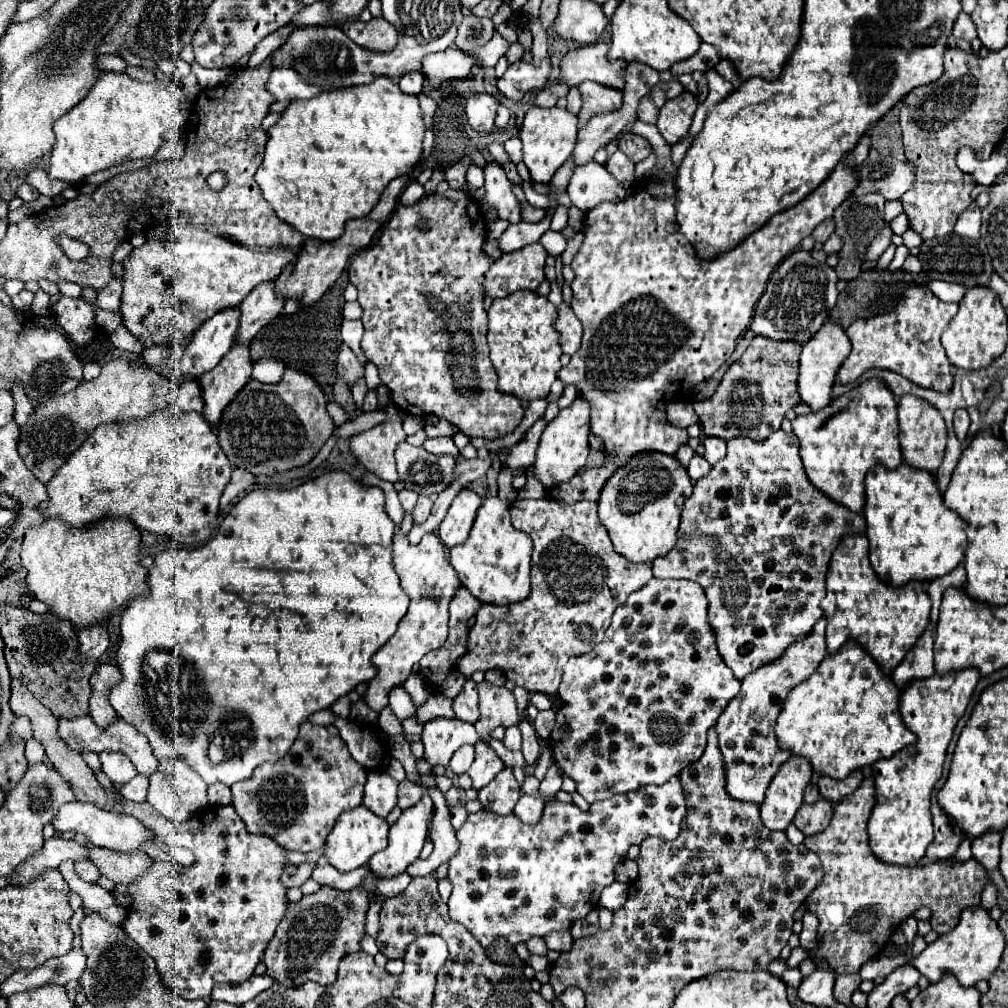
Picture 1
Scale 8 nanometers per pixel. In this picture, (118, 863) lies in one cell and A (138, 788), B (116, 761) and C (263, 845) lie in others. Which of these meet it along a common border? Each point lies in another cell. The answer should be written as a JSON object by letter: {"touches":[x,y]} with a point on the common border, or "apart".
{"A":"apart","B":"apart","C":{"touches":[143,873]}}

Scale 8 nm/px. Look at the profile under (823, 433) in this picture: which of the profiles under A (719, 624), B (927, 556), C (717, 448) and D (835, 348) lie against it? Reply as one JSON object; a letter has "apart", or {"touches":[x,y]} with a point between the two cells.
{"A":{"touches":[814,484]},"B":{"touches":[867,473]},"C":"apart","D":{"touches":[823,406]}}

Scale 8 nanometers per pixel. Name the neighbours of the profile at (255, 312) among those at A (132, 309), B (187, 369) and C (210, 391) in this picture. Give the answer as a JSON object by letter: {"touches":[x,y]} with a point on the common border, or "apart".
{"A":{"touches":[255,287]},"B":{"touches":[239,323]},"C":{"touches":[242,341]}}

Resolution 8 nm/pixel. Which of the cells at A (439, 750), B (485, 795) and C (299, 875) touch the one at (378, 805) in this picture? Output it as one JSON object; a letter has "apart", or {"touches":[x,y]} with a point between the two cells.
{"A":"apart","B":"apart","C":"apart"}

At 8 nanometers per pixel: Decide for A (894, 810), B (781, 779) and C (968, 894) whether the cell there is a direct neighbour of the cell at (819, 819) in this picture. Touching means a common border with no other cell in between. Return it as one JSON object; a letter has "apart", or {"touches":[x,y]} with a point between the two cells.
{"A":"apart","B":{"touches":[797,811]},"C":{"touches":[826,826]}}

